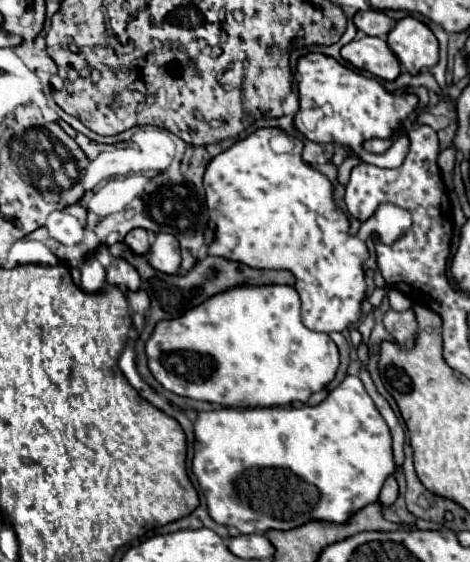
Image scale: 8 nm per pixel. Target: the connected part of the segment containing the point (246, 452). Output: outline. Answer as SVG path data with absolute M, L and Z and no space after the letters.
M345 376L345 380L335 390L331 390L329 396L317 406L303 404L301 408L281 406L221 408L221 410L211 410L211 412L197 412L197 420L195 420L195 456L193 456L195 472L193 474L195 474L199 486L201 486L203 494L205 494L207 510L209 510L211 518L217 524L237 528L241 534L253 534L253 532L263 534L267 530L291 530L291 528L303 526L303 524L307 524L311 520L341 524L341 522L347 522L347 518L351 518L351 514L355 514L363 506L375 502L381 486L395 472L391 442L393 442L391 430L389 430L387 422L383 420L383 416L379 414L379 410L375 408L369 394L365 392L361 380L357 376Z

